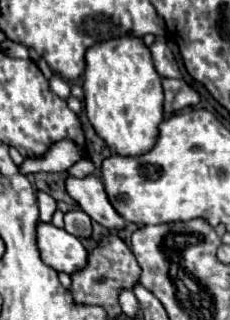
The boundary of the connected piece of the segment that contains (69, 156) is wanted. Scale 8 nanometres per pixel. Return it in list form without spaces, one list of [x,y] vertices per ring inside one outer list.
[[[57,142],[45,152],[45,158],[25,158],[19,172],[33,174],[33,172],[65,172],[81,158],[81,150],[73,146],[73,142]]]

